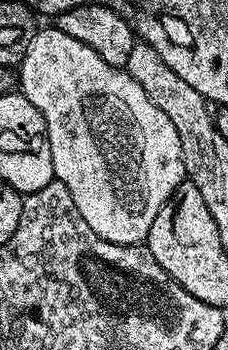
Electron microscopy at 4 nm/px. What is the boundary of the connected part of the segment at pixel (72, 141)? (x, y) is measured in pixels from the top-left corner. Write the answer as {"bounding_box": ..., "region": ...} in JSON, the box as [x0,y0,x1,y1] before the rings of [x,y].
{"bounding_box":[16,26,186,244],"region":[[[57,26],[39,27],[38,33],[32,38],[32,46],[28,46],[22,63],[17,69],[16,80],[20,85],[21,92],[28,98],[28,102],[32,102],[32,106],[36,106],[36,110],[40,110],[40,114],[44,118],[48,146],[52,146],[54,178],[64,182],[64,186],[68,186],[68,194],[72,194],[72,202],[76,202],[76,210],[80,210],[80,218],[84,218],[84,222],[88,222],[88,226],[92,226],[92,230],[96,230],[96,234],[100,234],[100,238],[104,238],[108,242],[142,244],[146,235],[152,230],[152,222],[156,222],[156,214],[160,214],[160,206],[164,206],[164,202],[168,202],[168,198],[176,190],[176,186],[180,186],[186,179],[180,134],[176,134],[176,126],[172,126],[168,114],[164,114],[164,110],[160,110],[160,106],[156,106],[156,102],[152,102],[152,98],[148,98],[148,94],[144,94],[140,82],[136,82],[136,78],[132,78],[126,73],[125,68],[108,66],[108,62],[104,62],[104,58],[100,58],[100,54],[96,54],[96,50],[92,50],[92,46],[86,46],[84,42],[76,42],[76,38],[64,34]]]}

